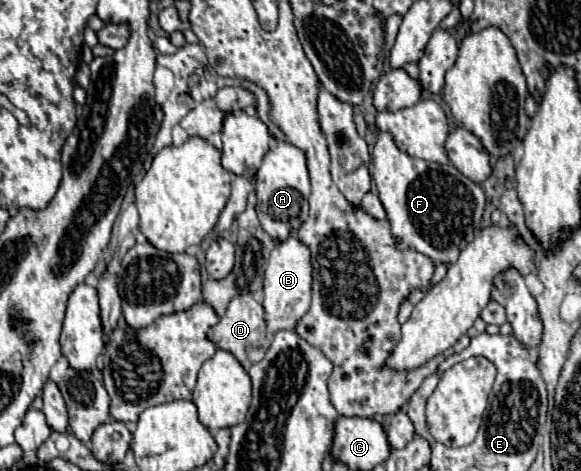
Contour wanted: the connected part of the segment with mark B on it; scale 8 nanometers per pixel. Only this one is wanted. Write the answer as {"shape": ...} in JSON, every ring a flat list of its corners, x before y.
{"shape":[[286,238,280,242,268,260,264,270,264,320,266,334,272,338,278,330,294,330,298,320,308,312,312,296,312,264,310,250,296,238]]}

